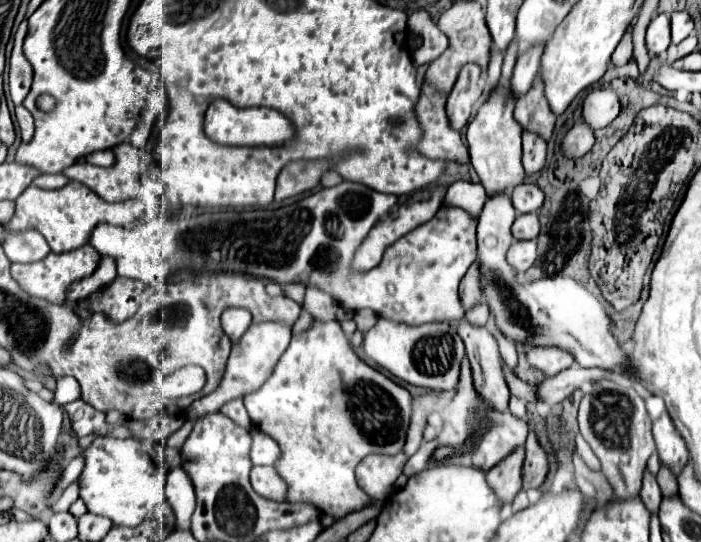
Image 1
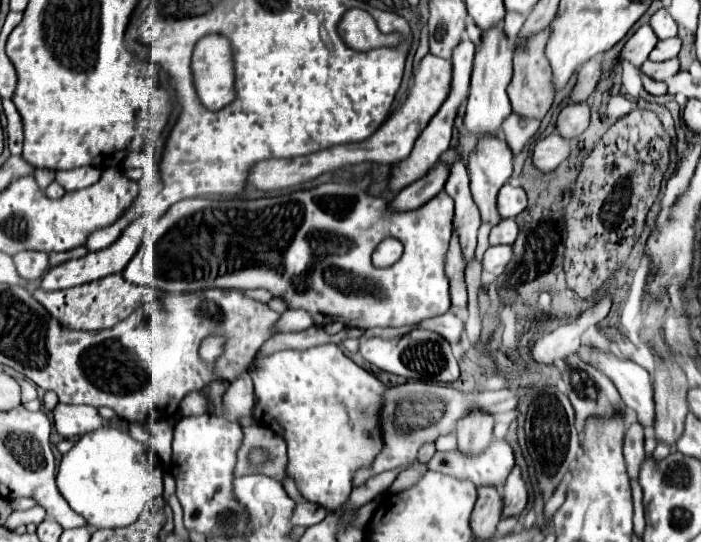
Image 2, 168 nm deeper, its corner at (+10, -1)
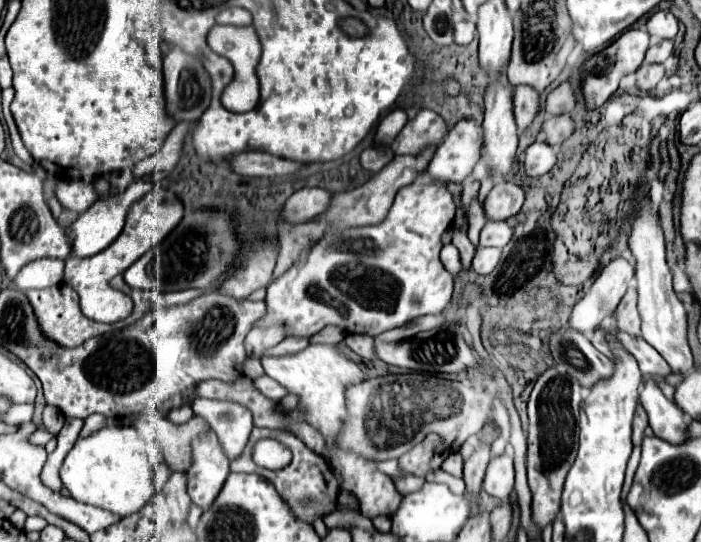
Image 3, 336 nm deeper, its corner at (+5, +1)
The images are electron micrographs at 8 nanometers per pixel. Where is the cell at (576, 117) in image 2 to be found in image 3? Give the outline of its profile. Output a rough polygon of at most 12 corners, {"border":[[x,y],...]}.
{"border":[[570,115],[548,117],[542,127],[546,141],[560,147],[574,133]]}

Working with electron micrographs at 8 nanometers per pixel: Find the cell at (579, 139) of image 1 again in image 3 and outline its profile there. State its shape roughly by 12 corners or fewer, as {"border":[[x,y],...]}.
{"border":[[544,141],[526,151],[526,173],[540,177],[556,165],[558,151]]}

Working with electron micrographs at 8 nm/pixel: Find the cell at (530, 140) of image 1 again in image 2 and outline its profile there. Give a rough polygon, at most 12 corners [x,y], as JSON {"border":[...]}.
{"border":[[511,113],[503,133],[517,155],[537,133],[539,121]]}

